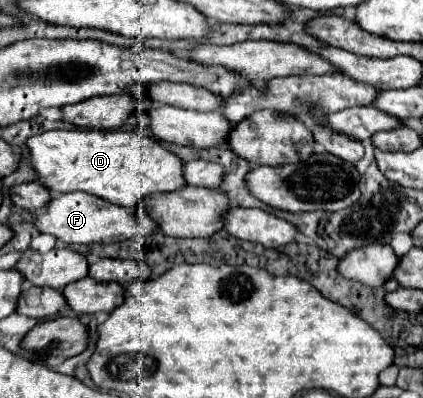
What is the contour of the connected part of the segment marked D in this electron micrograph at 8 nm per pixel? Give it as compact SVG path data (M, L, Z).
M49 130L37 136L27 138L29 148L29 164L37 172L39 182L51 190L51 192L87 192L91 196L103 198L117 206L135 206L145 196L155 192L173 192L177 188L183 188L183 162L175 158L169 150L165 150L159 142L139 136L135 132L101 132L101 130Z

